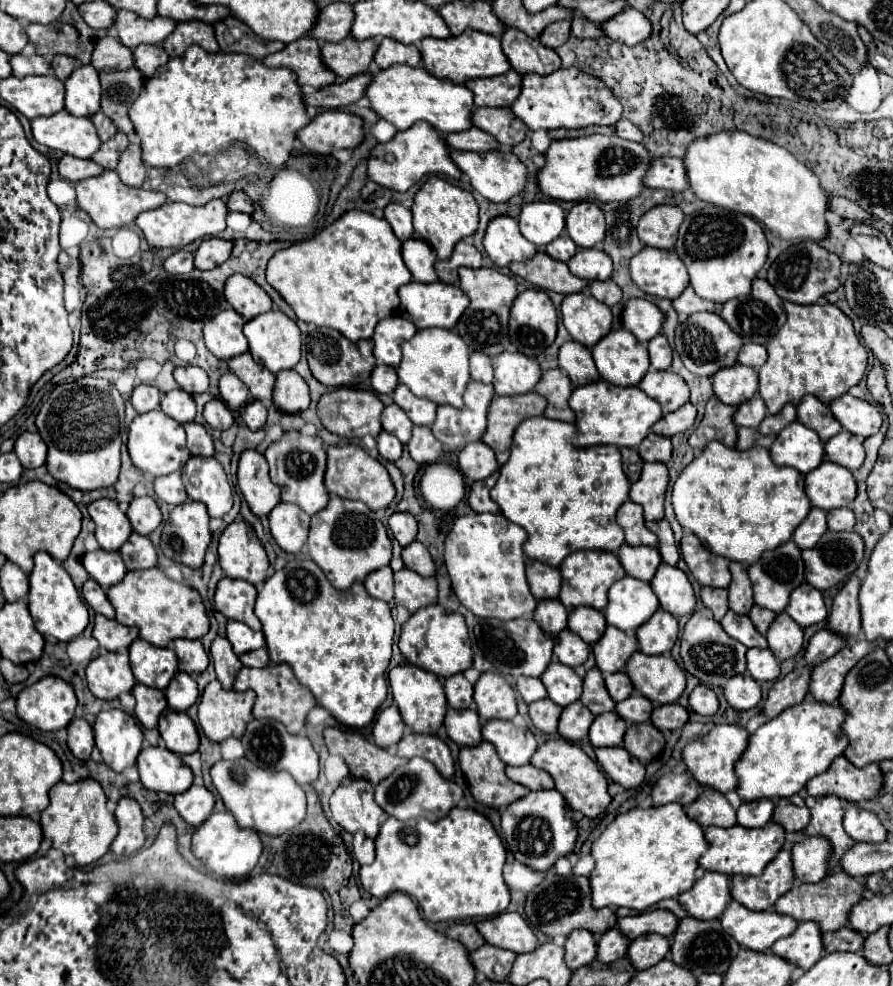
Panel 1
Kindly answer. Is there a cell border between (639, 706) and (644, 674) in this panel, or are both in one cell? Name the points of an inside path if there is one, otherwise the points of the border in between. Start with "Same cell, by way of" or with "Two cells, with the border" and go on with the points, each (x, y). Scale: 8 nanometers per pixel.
Two cells, with the border (635, 693), (641, 694), (643, 697), (649, 699), (649, 701), (651, 701), (651, 703), (653, 703), (654, 706)

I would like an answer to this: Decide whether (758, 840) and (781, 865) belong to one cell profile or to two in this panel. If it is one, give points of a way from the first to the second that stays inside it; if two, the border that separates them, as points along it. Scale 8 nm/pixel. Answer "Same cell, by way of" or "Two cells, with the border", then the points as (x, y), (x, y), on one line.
Two cells, with the border (730, 876), (744, 875), (756, 877), (761, 875), (765, 867), (787, 844)

